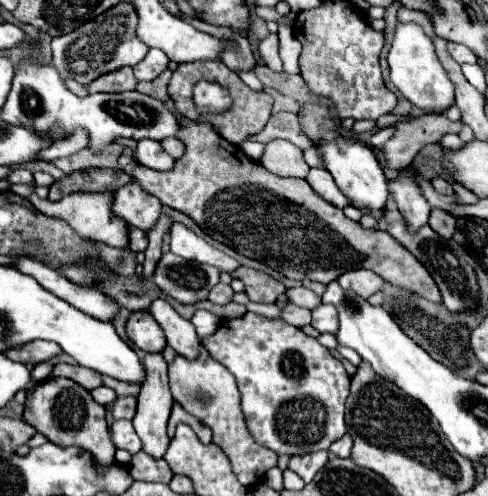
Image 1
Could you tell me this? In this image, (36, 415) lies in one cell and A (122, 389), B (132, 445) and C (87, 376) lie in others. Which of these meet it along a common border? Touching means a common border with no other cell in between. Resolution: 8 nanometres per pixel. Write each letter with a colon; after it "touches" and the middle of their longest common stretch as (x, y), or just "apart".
A: apart
B: touches (111, 439)
C: touches (73, 381)

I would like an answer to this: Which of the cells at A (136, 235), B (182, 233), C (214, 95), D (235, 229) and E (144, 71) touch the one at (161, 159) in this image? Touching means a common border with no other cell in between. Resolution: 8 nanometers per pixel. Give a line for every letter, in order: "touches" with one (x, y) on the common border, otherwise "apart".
A: apart
B: apart
C: apart
D: touches (156, 169)
E: apart

